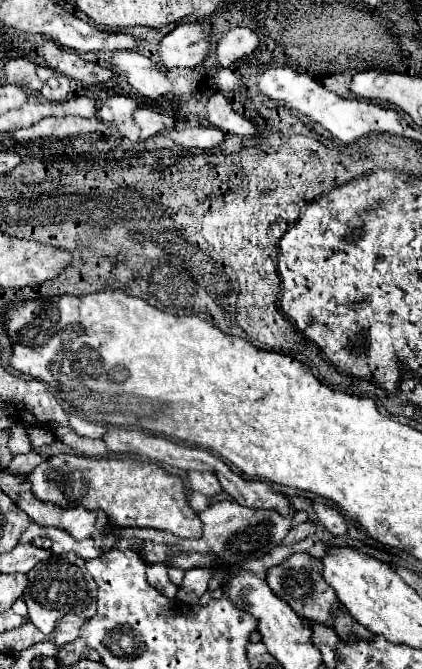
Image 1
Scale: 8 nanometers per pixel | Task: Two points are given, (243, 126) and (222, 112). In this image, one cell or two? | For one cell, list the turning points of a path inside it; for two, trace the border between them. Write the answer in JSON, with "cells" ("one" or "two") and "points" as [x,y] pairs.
{"cells":"one","points":[[229,124]]}

